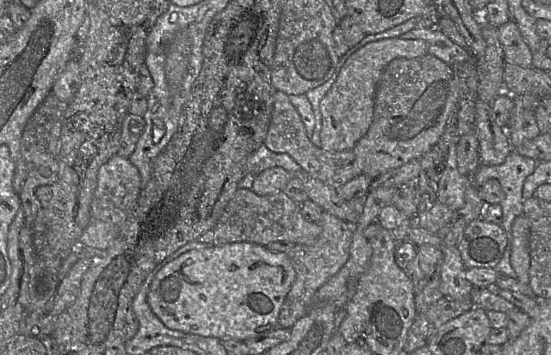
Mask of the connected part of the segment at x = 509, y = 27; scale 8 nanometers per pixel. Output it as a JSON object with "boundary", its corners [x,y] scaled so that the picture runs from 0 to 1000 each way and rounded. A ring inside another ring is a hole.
{"boundary":[[[926,54],[904,76],[904,93],[917,177],[964,189],[967,155],[949,110],[938,65]]]}

